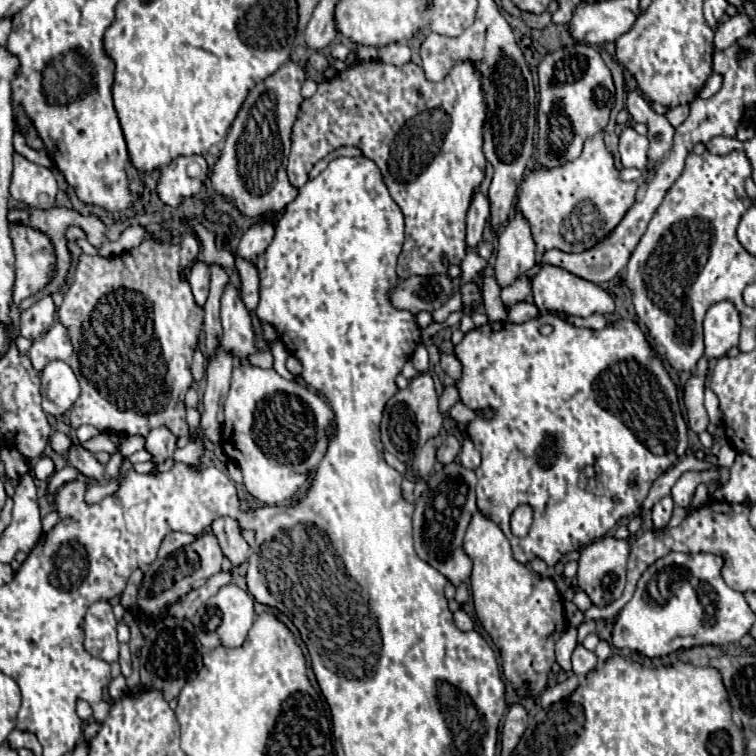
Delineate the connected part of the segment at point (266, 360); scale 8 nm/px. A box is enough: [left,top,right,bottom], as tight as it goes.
[247,351,273,367]

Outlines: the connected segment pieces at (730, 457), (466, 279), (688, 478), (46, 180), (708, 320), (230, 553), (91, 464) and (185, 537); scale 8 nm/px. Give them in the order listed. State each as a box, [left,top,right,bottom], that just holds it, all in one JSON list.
[[717,445,737,469],[459,251,485,285],[671,471,719,507],[11,153,57,209],[705,301,741,357],[211,517,249,567],[67,445,103,481],[159,533,193,557]]

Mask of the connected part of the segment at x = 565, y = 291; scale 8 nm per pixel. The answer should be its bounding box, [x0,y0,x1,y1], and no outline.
[533,265,615,317]

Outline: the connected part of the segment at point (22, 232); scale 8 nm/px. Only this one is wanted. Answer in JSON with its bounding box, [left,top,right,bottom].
[11,223,55,303]

